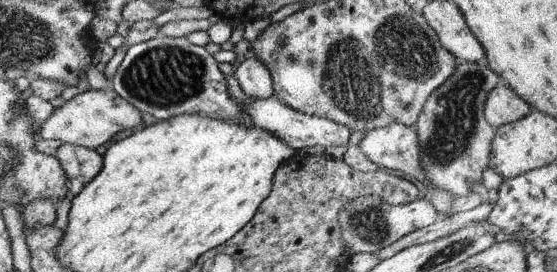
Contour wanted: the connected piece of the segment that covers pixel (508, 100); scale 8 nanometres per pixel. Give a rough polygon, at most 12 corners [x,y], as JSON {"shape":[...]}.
{"shape":[[501,81],[483,111],[497,129],[524,118],[532,108]]}

